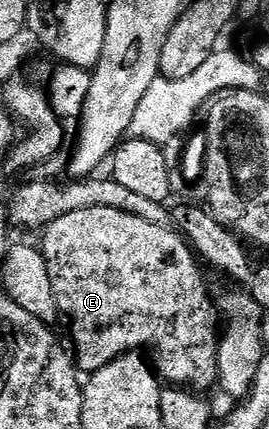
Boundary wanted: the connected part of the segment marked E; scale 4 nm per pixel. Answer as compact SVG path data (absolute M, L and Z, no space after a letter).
M81 208L81 212L69 212L69 216L61 216L61 220L53 220L53 224L49 224L42 231L41 249L49 268L50 279L53 280L53 292L57 296L60 315L72 322L71 338L75 341L73 350L77 355L77 365L84 375L90 376L97 373L123 354L146 351L145 348L148 346L149 349L155 350L156 356L159 357L157 370L164 383L174 384L179 388L194 388L199 392L207 392L211 385L214 387L218 383L218 352L221 339L219 322L221 322L221 315L213 298L211 300L210 296L207 295L207 278L203 275L202 268L199 267L201 262L191 243L183 237L182 233L176 232L174 229L171 231L171 229L170 225L149 224L149 220L141 220L141 216L136 214L117 212L117 208Z

